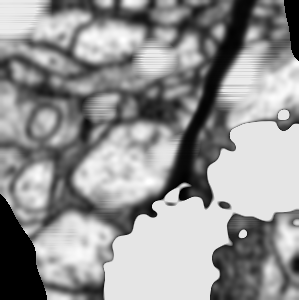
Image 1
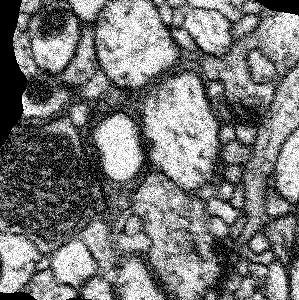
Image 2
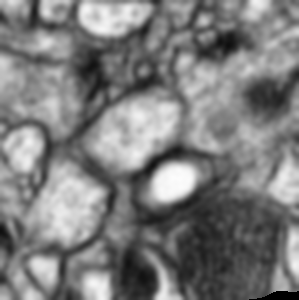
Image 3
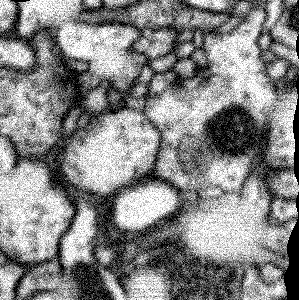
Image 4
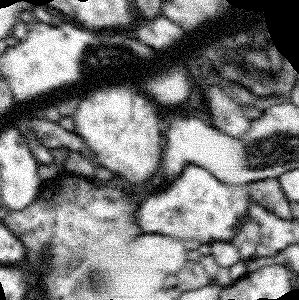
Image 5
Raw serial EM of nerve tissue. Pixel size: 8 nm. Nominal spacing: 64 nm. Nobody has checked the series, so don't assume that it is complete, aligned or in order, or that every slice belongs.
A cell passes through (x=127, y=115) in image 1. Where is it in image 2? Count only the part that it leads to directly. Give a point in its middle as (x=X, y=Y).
(x=235, y=152)

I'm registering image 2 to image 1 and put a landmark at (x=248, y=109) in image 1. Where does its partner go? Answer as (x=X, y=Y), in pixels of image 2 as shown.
(x=142, y=281)

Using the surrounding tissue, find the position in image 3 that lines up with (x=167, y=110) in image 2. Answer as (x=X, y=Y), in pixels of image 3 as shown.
(x=112, y=155)

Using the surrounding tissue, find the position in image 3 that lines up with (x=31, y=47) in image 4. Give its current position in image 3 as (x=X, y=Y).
(x=53, y=31)

